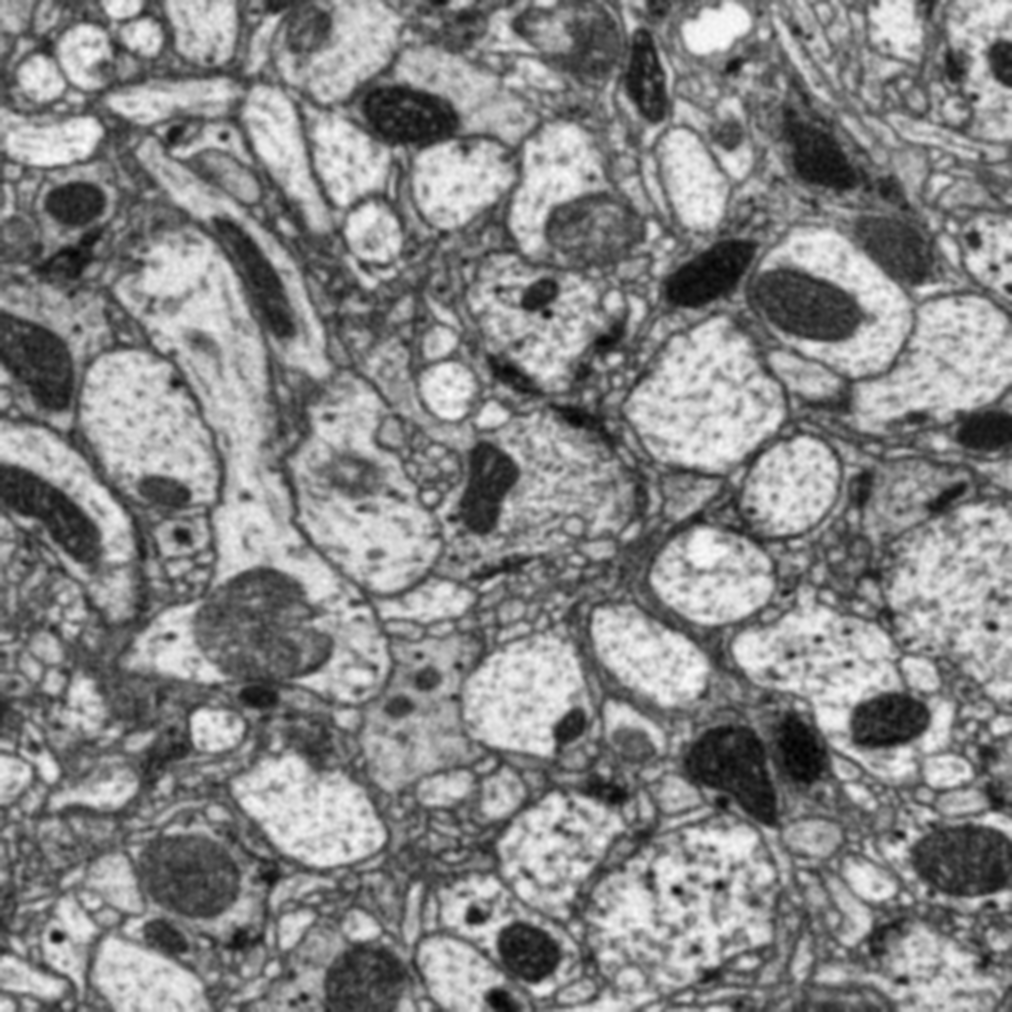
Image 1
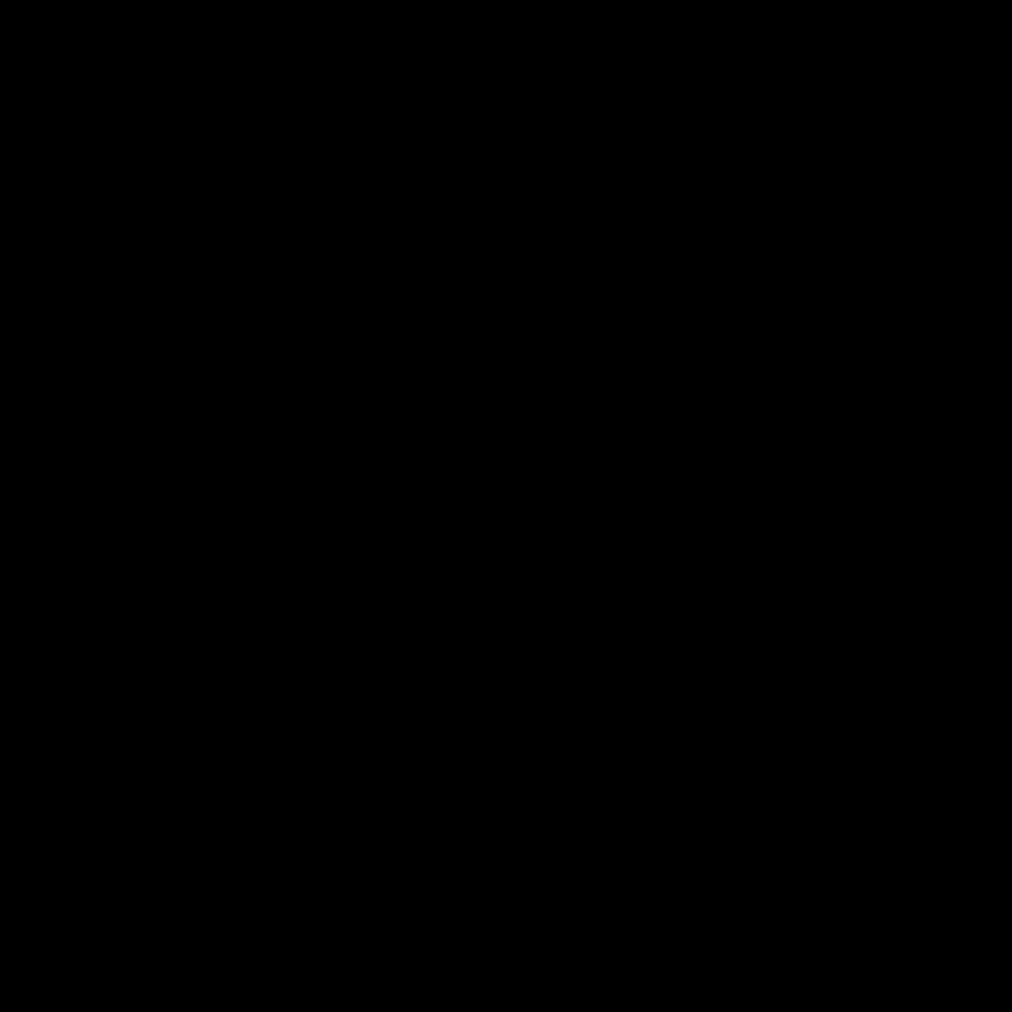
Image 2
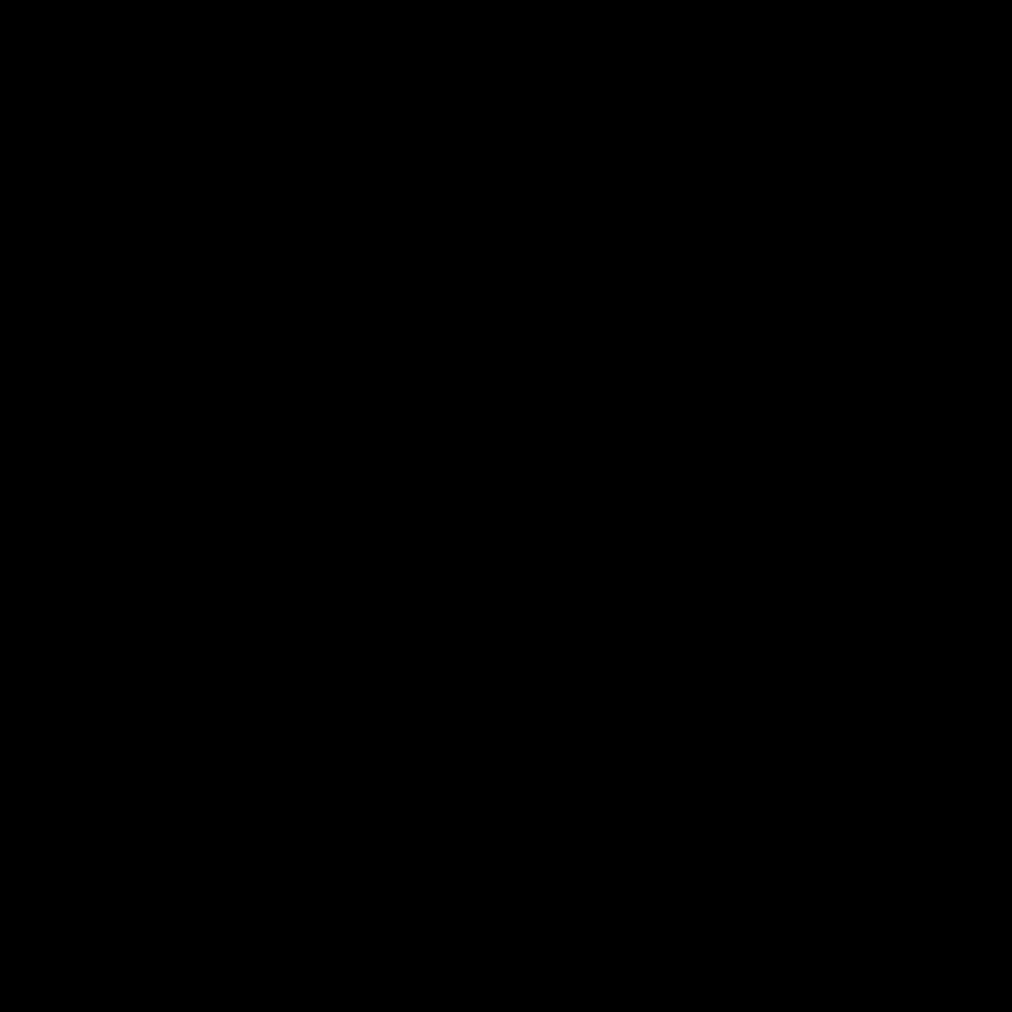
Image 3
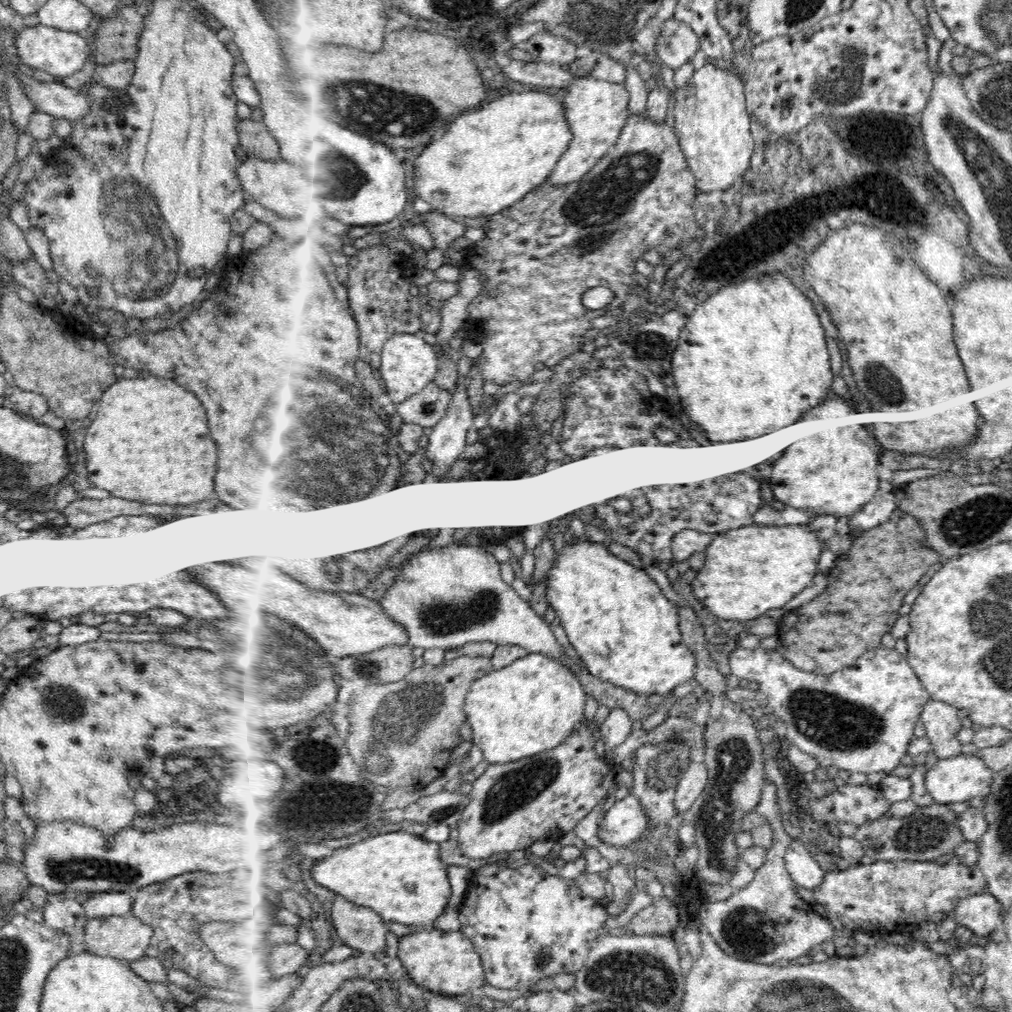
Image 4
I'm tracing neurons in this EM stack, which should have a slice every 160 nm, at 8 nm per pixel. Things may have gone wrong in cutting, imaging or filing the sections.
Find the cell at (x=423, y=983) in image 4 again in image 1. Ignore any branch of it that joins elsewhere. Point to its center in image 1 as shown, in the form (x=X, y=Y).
(x=461, y=979)

